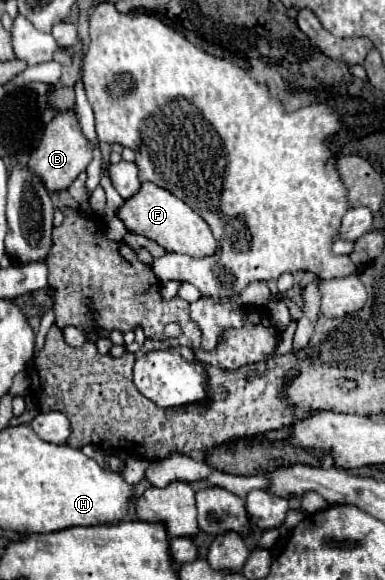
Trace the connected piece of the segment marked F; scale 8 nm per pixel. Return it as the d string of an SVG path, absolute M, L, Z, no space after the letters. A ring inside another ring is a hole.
M142 183L140 191L134 197L126 199L124 205L118 209L118 217L124 221L130 233L144 235L162 245L166 251L206 257L212 255L218 247L218 241L214 239L208 223L198 213L194 213L182 199L154 183Z

